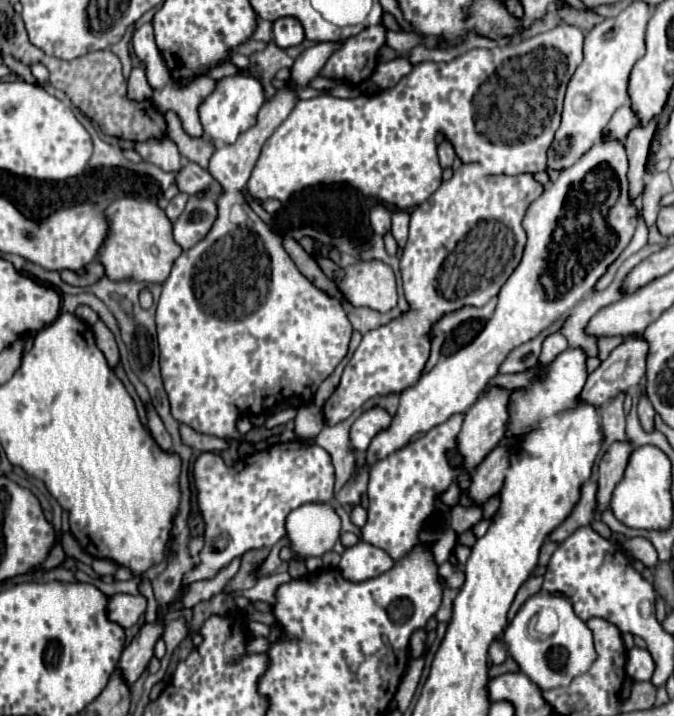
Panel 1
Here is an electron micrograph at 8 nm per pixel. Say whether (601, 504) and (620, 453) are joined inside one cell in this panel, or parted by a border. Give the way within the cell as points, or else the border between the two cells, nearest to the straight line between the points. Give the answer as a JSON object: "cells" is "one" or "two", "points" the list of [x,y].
{"cells":"one","points":[[610,479]]}

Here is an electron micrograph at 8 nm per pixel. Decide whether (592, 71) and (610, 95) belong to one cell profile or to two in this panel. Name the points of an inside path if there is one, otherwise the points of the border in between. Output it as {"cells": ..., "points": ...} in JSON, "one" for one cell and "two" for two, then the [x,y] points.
{"cells":"one","points":[[599,82]]}

